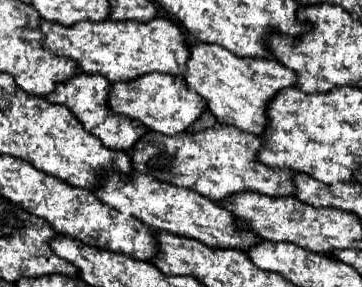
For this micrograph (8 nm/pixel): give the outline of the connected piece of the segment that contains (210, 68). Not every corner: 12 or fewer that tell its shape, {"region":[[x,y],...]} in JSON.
{"region":[[194,44],[184,72],[218,122],[262,136],[296,86],[272,58]]}

